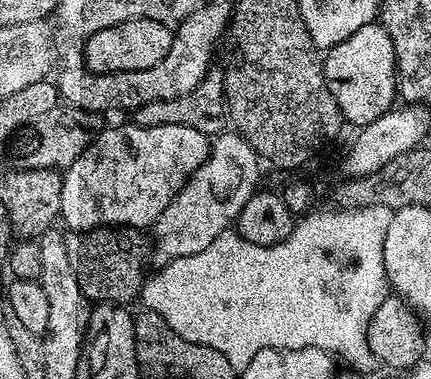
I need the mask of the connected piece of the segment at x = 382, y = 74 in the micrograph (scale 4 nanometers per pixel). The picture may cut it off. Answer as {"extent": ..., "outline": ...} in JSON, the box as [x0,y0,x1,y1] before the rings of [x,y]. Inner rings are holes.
{"extent":[323,23,398,127],"outline":[[[380,23],[359,27],[355,35],[331,47],[324,54],[323,64],[327,87],[335,103],[339,103],[342,118],[354,127],[374,123],[398,100],[395,47],[391,43],[391,35],[387,35]]]}

